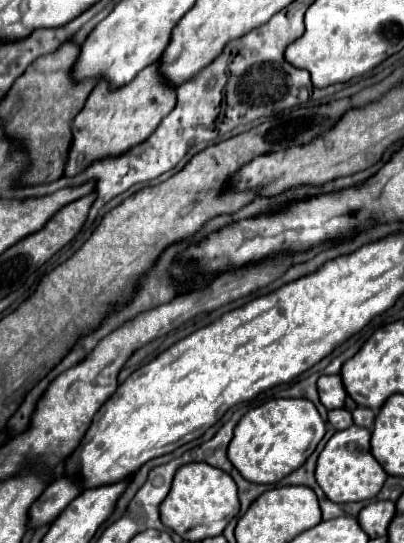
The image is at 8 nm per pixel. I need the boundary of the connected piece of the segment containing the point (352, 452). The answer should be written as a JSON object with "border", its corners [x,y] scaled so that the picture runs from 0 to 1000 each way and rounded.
{"border":[[[869,783],[854,794],[834,794],[809,812],[804,827],[795,831],[795,838],[785,845],[780,878],[785,878],[790,897],[809,912],[809,919],[819,919],[824,926],[903,923],[903,919],[928,915],[943,904],[943,897],[958,882],[958,871],[943,864],[943,856],[918,838],[913,808],[918,808],[918,797],[908,790]]]}

